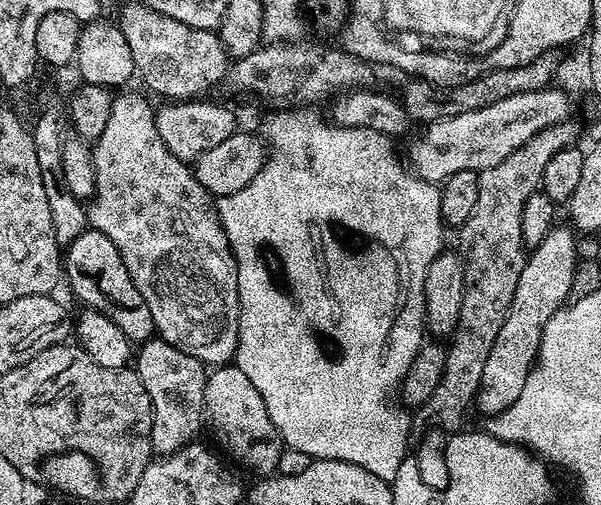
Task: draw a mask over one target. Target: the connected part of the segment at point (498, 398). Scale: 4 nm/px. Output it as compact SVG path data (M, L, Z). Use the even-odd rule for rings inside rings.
M555 225L548 236L529 251L520 272L520 284L516 284L512 308L504 320L504 328L500 328L500 336L496 336L496 344L492 344L492 352L488 352L488 364L484 364L484 376L476 399L476 410L482 416L499 414L516 404L524 380L528 380L530 375L530 367L535 365L538 357L544 324L548 324L548 320L552 320L556 311L571 297L574 269L580 265L580 259L575 231L566 226Z

